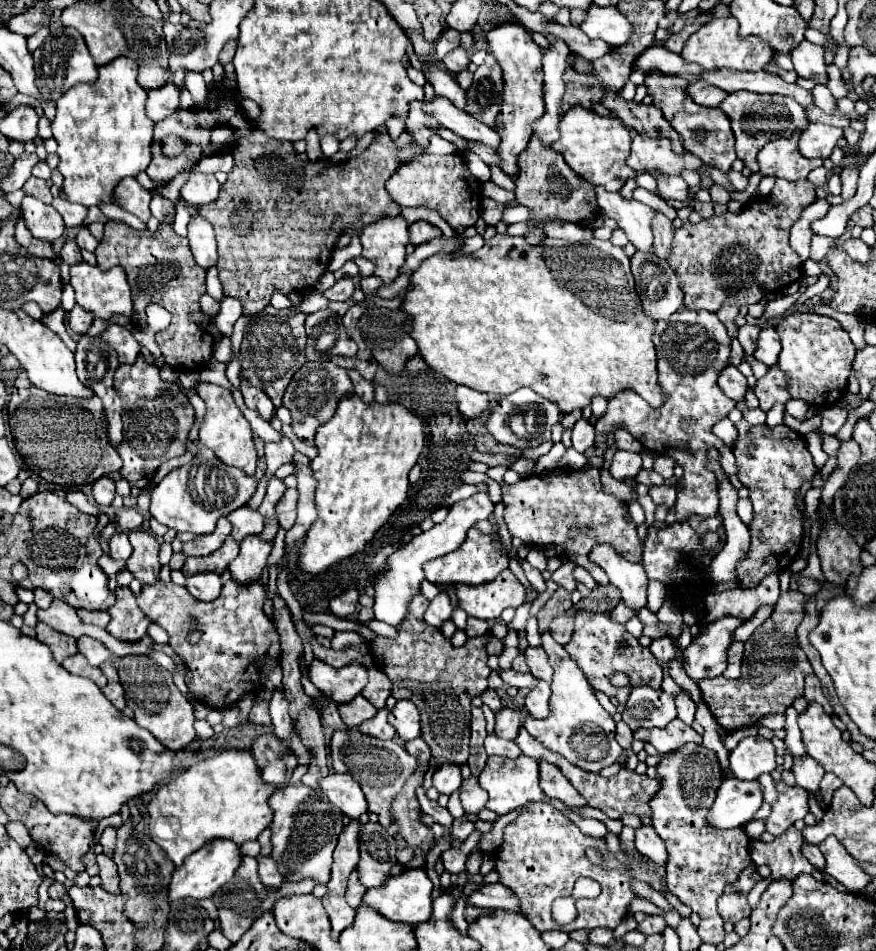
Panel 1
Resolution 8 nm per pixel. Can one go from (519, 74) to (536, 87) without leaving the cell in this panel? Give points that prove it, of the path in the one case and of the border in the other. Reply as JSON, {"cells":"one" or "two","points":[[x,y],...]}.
{"cells":"one","points":[[530,77]]}

